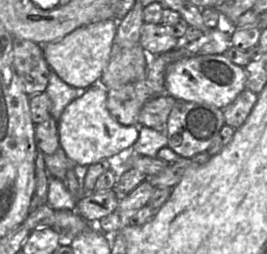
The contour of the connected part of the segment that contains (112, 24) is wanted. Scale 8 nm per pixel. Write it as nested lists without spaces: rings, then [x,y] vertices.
[[[108,19],[82,26],[64,38],[43,45],[44,58],[61,80],[77,89],[98,84],[108,66],[116,35],[117,20]]]

